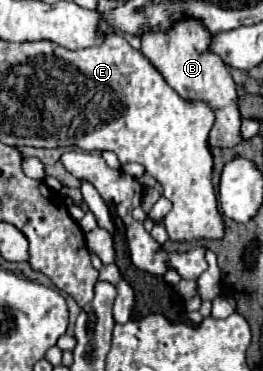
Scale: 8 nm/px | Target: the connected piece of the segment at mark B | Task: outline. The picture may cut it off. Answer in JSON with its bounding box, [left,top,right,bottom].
[140,16,242,148]

